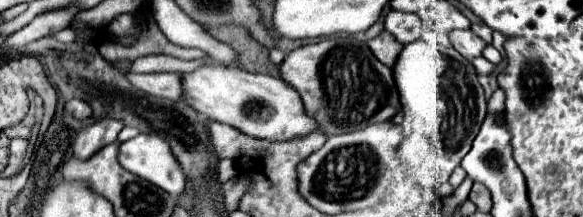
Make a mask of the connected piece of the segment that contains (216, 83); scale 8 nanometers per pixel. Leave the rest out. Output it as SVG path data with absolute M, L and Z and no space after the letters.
M214 64L214 66L200 66L194 72L188 74L180 74L182 78L182 100L186 104L190 104L196 112L204 114L210 120L228 124L238 128L240 132L254 136L254 138L264 138L264 140L292 140L298 136L306 136L314 130L318 130L316 120L308 118L304 112L304 104L300 100L300 94L284 80L270 76L270 74L252 74L240 68L232 68L232 66L222 66L222 64Z

